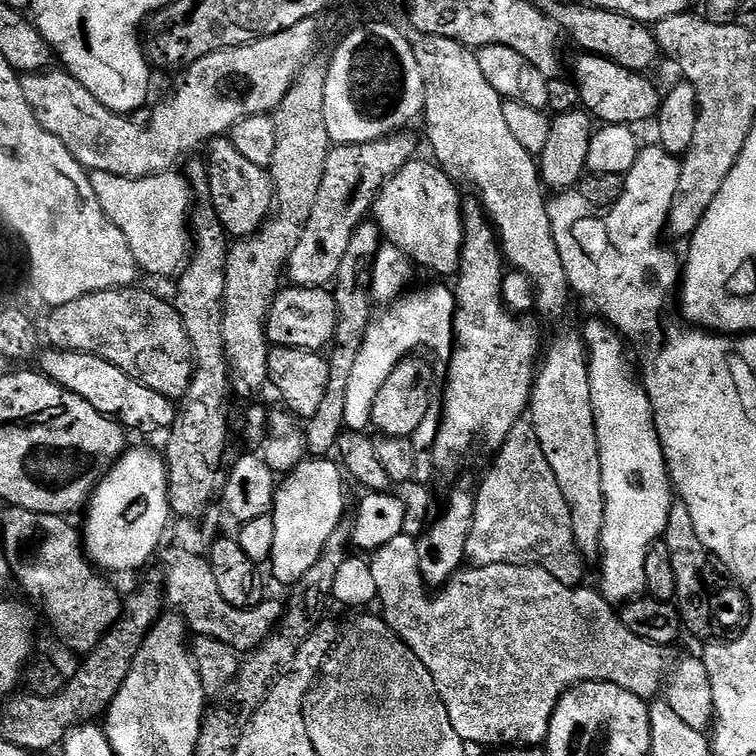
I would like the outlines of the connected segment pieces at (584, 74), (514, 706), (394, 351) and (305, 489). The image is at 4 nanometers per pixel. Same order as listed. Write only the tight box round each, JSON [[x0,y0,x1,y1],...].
[[574,54,662,126],[370,534,670,746],[345,284,456,426],[270,458,344,584]]

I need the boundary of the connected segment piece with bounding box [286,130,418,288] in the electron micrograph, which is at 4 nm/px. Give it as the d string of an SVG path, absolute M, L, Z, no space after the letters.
M408 130L393 132L392 135L375 140L369 144L341 144L328 149L326 166L322 170L322 186L318 186L318 198L314 198L314 210L310 210L310 218L304 223L302 238L298 246L294 246L294 254L290 254L286 276L297 288L322 288L331 285L338 274L338 266L342 266L342 258L346 258L346 246L350 246L350 238L354 230L372 211L372 203L376 201L380 187L391 176L398 174L402 166L417 159L416 140Z

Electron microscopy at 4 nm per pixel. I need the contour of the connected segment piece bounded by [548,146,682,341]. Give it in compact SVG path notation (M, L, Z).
M644 146L634 166L624 176L624 193L616 205L603 214L589 214L584 200L574 190L565 190L548 200L550 226L554 242L558 242L558 254L562 254L562 270L566 270L569 289L575 295L577 292L580 296L589 296L600 311L597 313L629 341L640 340L644 335L652 336L659 330L660 315L668 304L668 295L682 280L681 257L660 245L660 235L663 237L668 227L668 211L674 202L674 190L678 190L679 177L680 160L677 157L662 147Z

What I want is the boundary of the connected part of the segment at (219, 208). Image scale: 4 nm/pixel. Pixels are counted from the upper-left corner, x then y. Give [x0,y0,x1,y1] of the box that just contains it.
[206,138,274,238]

